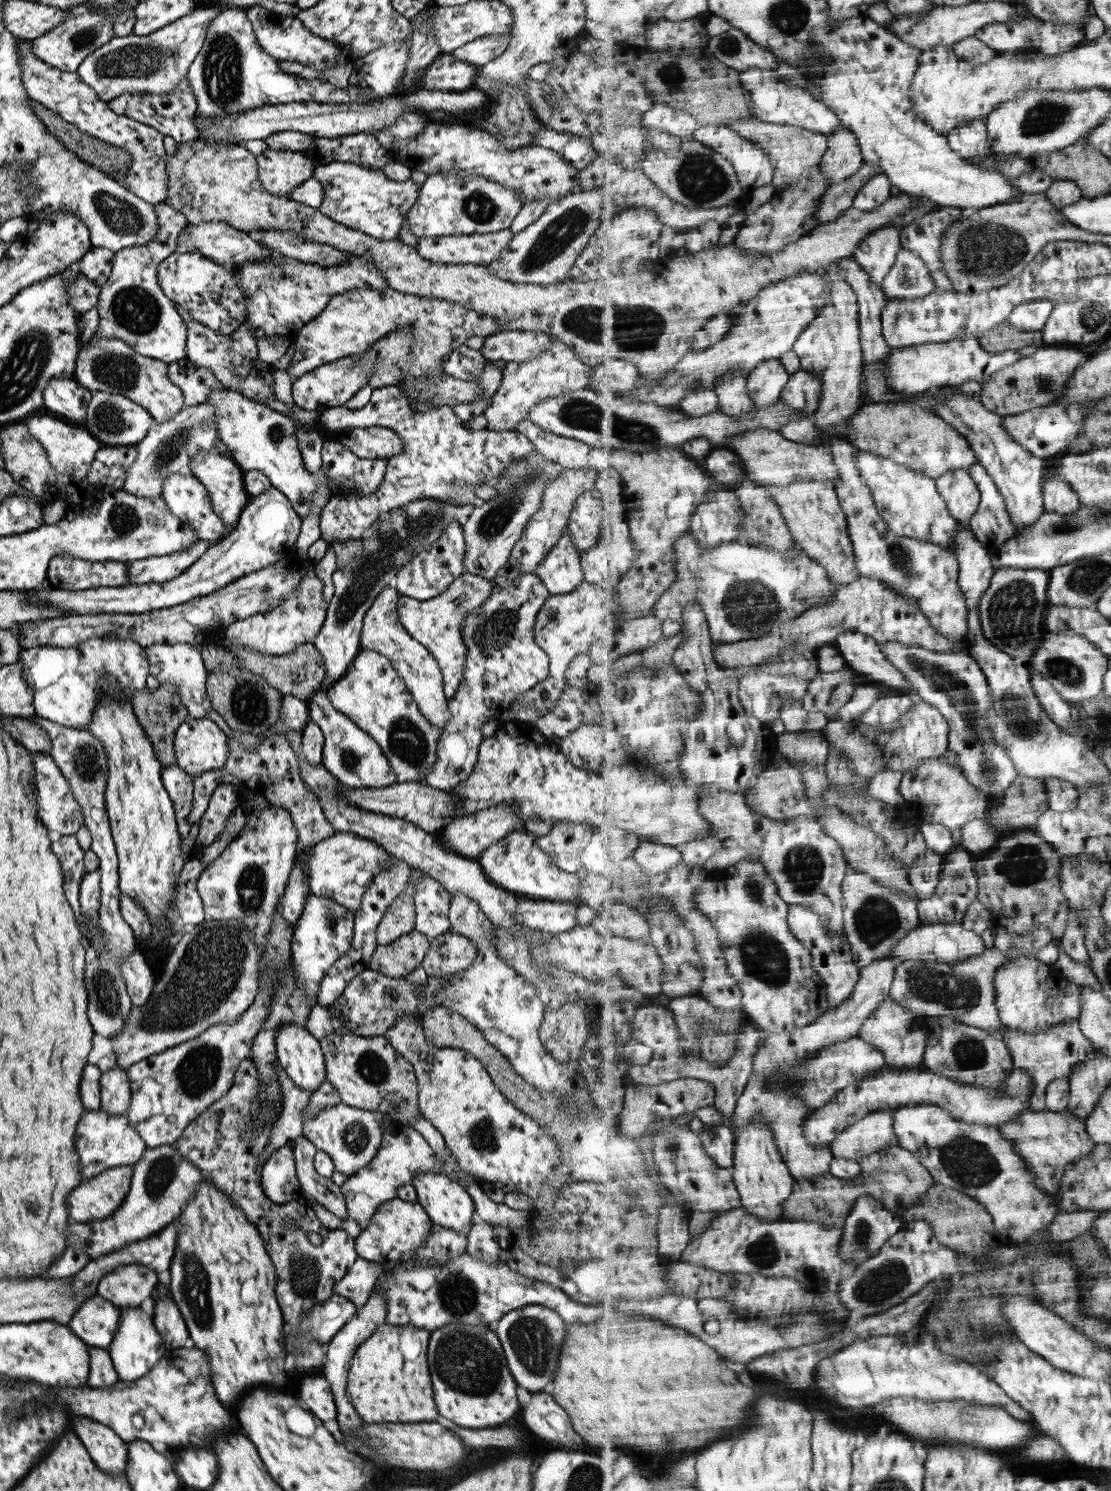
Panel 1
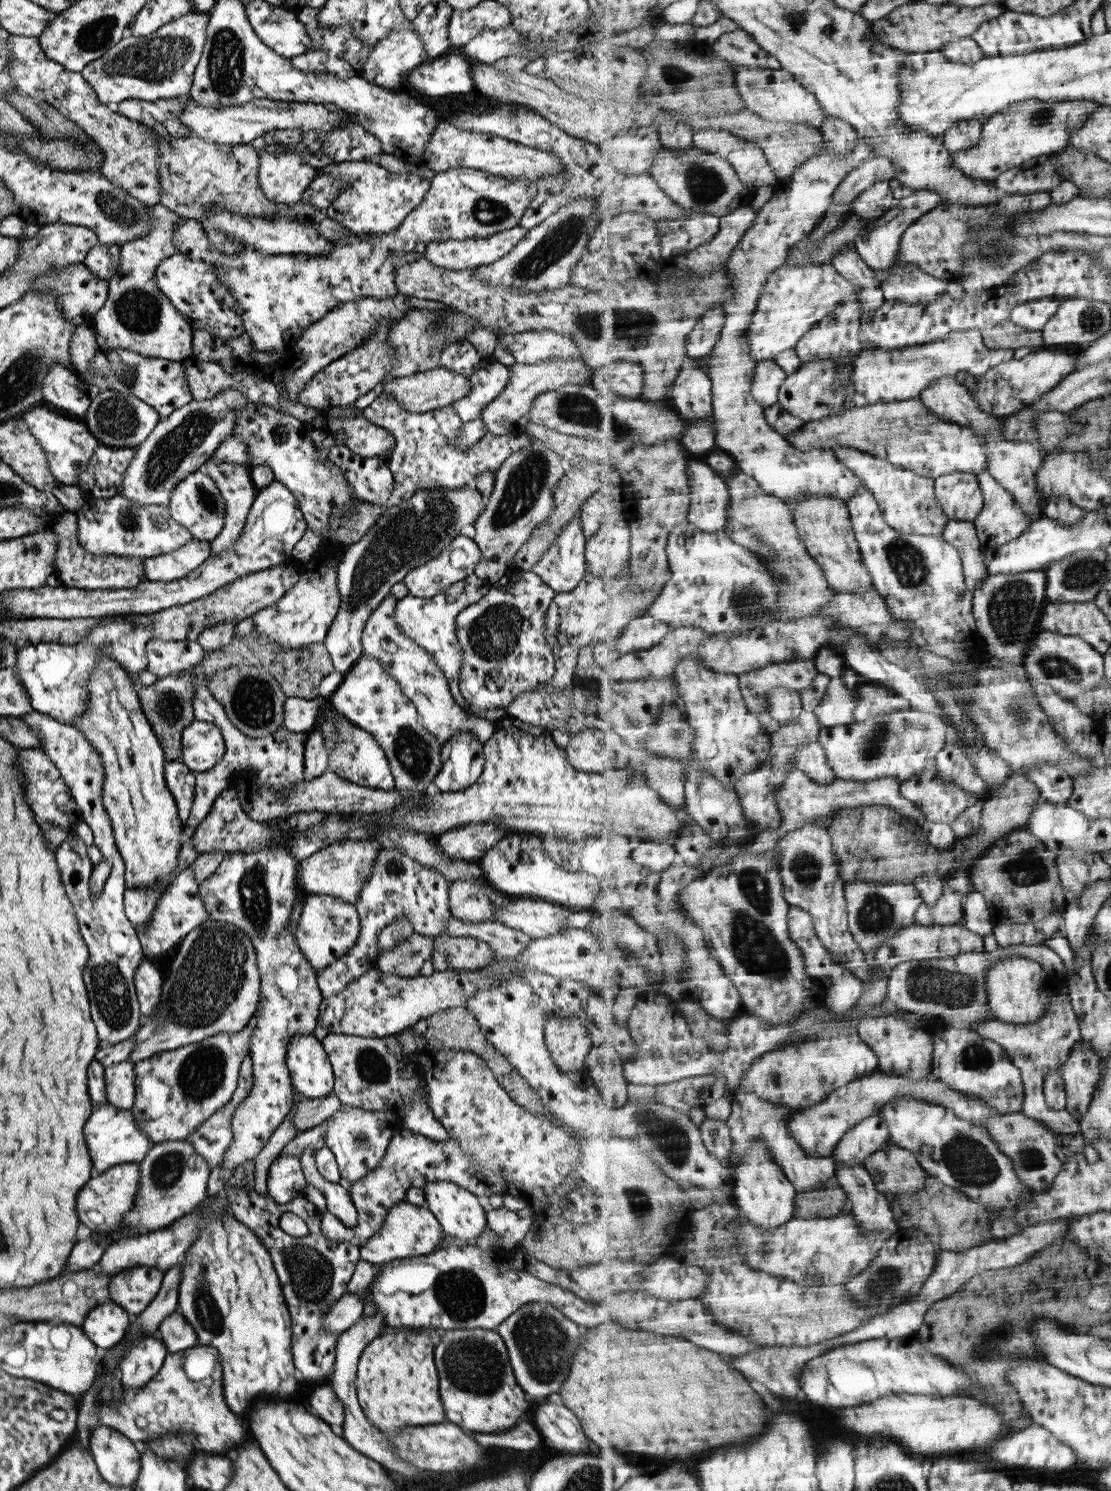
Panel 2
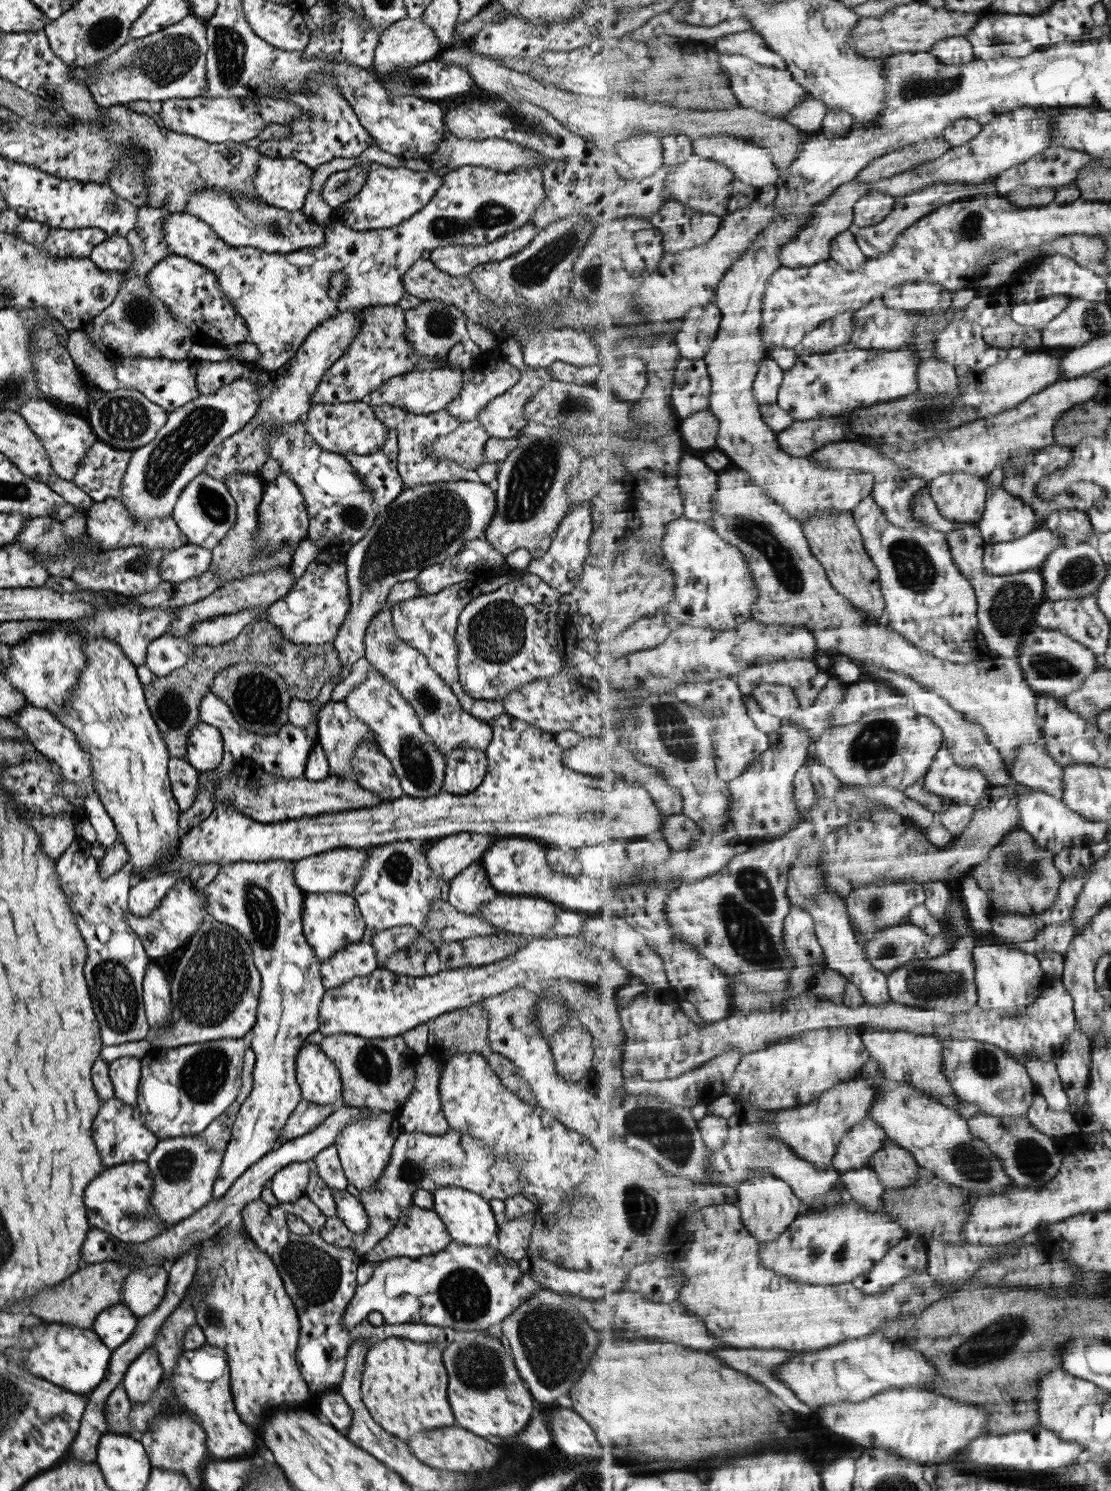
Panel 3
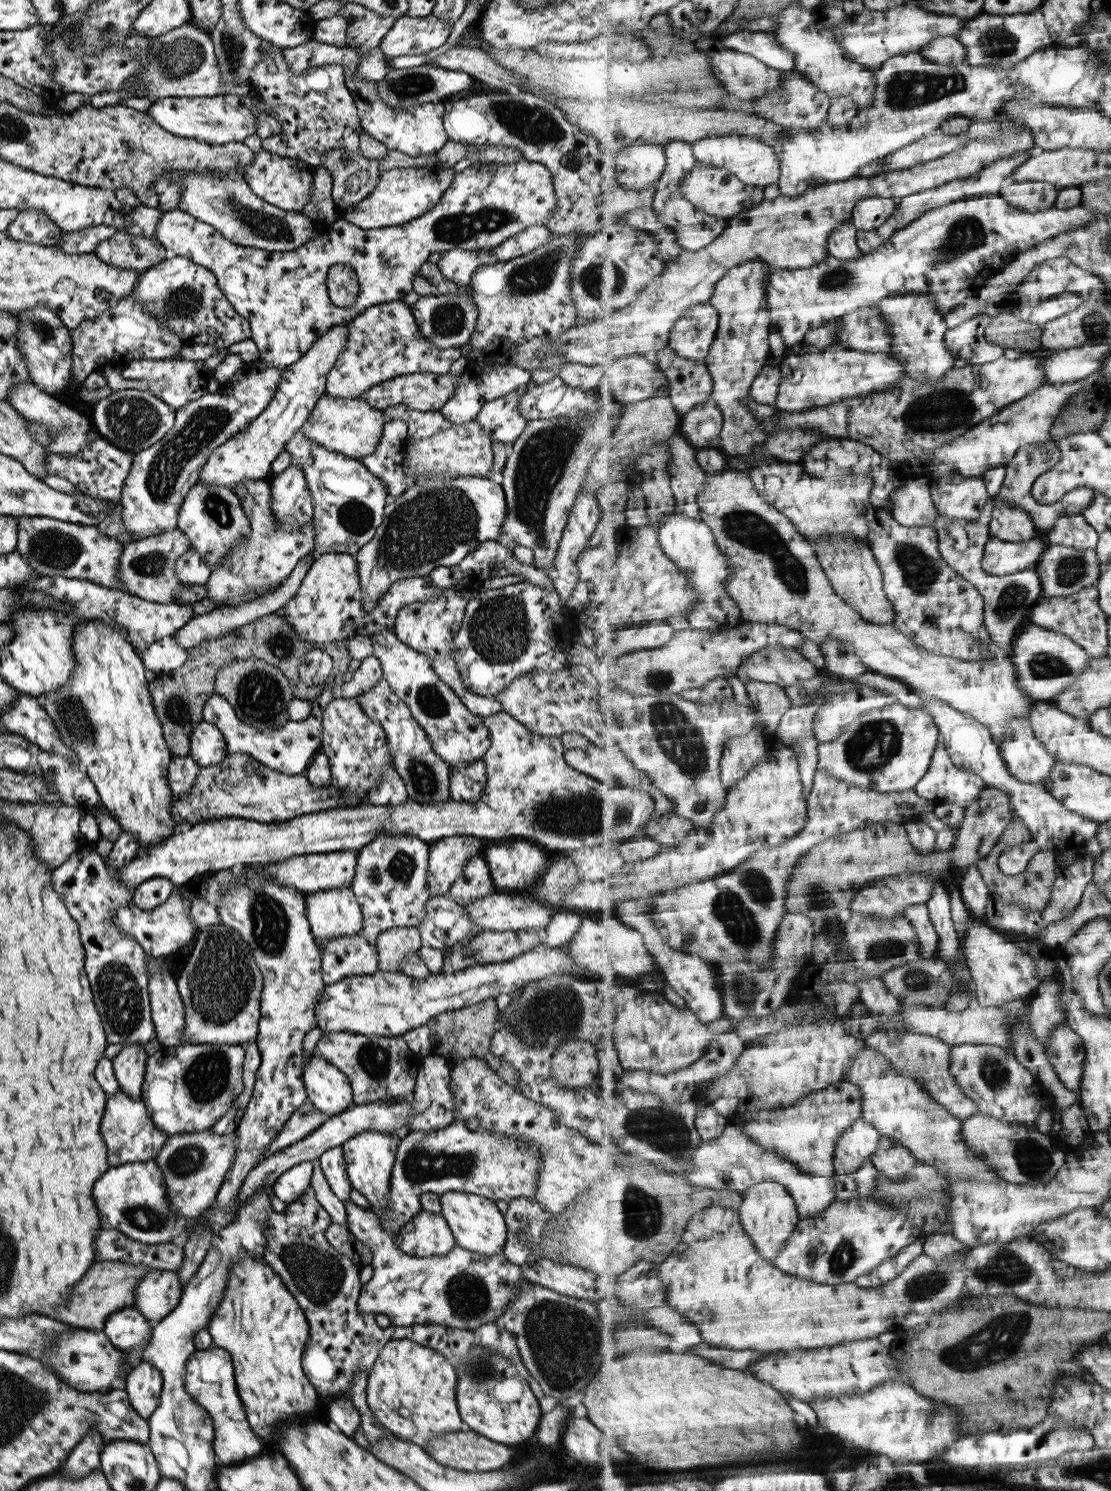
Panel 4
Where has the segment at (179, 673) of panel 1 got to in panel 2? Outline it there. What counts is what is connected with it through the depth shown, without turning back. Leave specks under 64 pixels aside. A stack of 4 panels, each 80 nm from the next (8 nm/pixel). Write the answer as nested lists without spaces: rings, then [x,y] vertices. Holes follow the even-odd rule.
[[[149,640],[145,650],[148,660],[146,669],[162,680],[178,672],[192,670],[201,662],[205,651],[196,640]],[[205,681],[194,686],[191,706],[195,720],[212,722],[219,727],[224,740],[224,754],[221,761],[209,770],[204,773],[194,773],[194,797],[187,817],[188,821],[181,830],[184,838],[192,836],[196,826],[205,818],[208,810],[211,810],[213,799],[221,791],[227,789],[238,776],[246,772],[254,774],[256,786],[270,788],[276,792],[288,792],[302,781],[305,775],[303,773],[303,745],[310,730],[291,732],[281,726],[274,733],[261,738],[241,734],[225,716],[222,706],[211,696]]]

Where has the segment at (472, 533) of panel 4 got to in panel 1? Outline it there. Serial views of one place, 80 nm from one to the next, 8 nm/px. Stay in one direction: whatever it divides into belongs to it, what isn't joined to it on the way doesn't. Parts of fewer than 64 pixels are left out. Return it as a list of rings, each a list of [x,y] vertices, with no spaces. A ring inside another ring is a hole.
[[[417,499],[407,505],[392,509],[385,519],[377,523],[375,529],[362,536],[361,554],[357,555],[344,568],[336,568],[331,575],[333,595],[327,604],[325,618],[320,629],[312,638],[312,645],[323,659],[325,677],[333,682],[338,681],[350,667],[351,661],[359,652],[360,628],[365,612],[376,605],[381,597],[381,590],[393,585],[395,572],[400,569],[419,548],[435,544],[441,530],[451,522],[457,522],[455,512],[465,505],[455,505],[451,501],[437,502],[433,499]]]

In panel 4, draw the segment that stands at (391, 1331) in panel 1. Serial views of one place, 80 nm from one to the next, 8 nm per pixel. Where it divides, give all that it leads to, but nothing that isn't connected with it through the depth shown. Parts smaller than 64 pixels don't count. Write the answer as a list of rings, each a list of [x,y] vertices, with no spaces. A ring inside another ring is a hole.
[[[407,1339],[383,1345],[366,1374],[365,1400],[379,1425],[401,1441],[425,1446],[439,1434],[463,1430],[455,1406],[457,1377],[440,1352]]]

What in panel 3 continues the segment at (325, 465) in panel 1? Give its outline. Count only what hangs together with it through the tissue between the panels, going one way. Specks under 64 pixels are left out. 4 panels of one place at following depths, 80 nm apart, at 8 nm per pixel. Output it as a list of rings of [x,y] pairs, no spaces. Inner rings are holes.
[[[392,433],[386,435],[382,449],[373,454],[341,454],[365,485],[373,503],[381,507],[387,506],[403,492],[403,481],[395,469],[396,454],[396,435]]]

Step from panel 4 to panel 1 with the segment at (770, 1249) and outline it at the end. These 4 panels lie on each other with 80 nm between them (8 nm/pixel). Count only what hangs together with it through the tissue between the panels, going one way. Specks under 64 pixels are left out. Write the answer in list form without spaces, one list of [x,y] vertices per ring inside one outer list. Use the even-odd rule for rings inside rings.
[[[753,1121],[742,1133],[736,1135],[734,1165],[731,1169],[734,1183],[742,1195],[743,1208],[761,1221],[783,1221],[780,1218],[783,1204],[793,1194],[797,1180],[779,1152],[774,1132],[767,1123]]]

